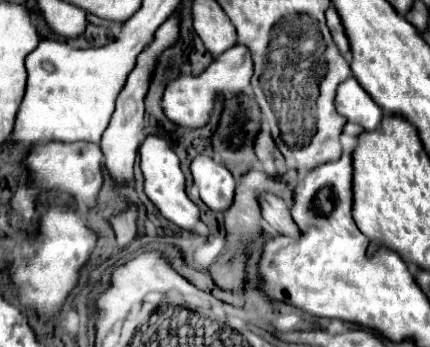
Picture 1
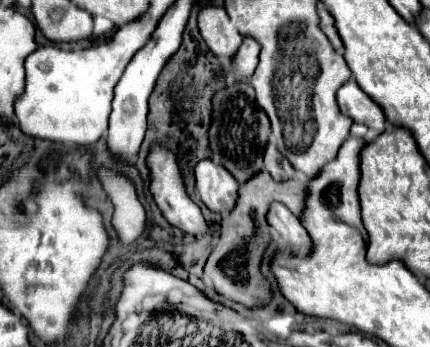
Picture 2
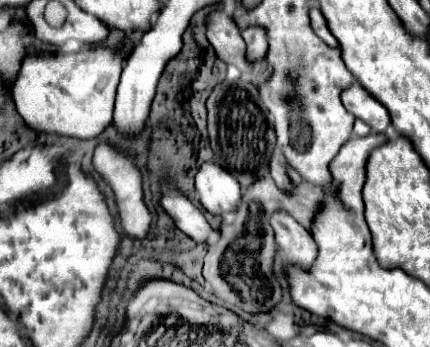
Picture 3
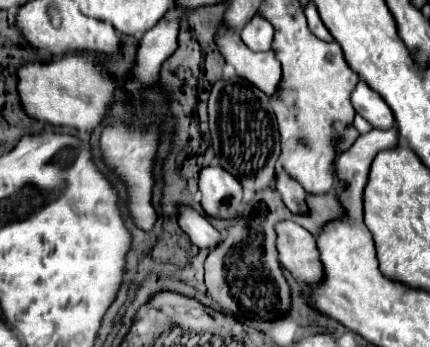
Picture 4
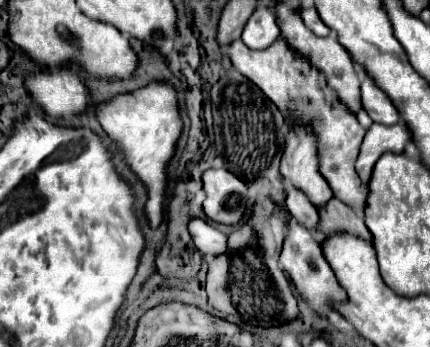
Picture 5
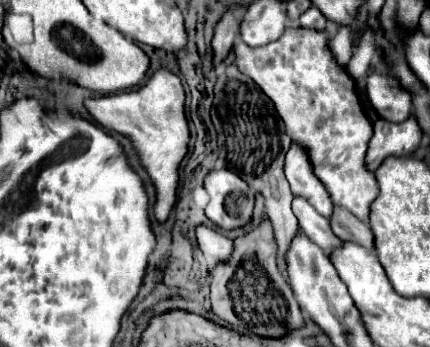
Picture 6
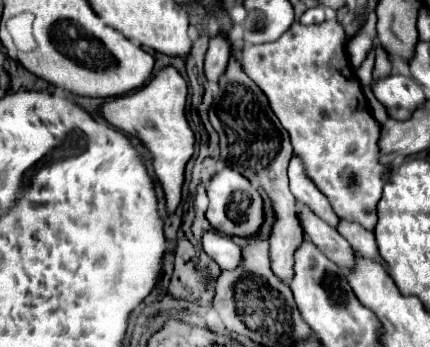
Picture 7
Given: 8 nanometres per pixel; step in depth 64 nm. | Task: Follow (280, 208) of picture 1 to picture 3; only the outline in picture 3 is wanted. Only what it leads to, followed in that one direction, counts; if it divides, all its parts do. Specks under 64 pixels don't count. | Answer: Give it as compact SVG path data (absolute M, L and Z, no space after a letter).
M278 212L272 216L272 228L276 234L278 252L282 252L282 260L286 266L298 266L308 270L316 260L316 242L310 230L302 228L290 214Z

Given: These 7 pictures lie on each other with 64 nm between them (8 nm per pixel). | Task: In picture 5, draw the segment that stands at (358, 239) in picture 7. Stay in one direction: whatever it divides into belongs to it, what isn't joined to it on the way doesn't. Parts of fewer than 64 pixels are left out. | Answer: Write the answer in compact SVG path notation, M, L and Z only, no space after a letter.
M332 198L322 210L320 210L320 230L324 230L324 234L334 236L340 232L348 232L354 234L362 240L372 240L372 234L368 232L364 220L344 202Z

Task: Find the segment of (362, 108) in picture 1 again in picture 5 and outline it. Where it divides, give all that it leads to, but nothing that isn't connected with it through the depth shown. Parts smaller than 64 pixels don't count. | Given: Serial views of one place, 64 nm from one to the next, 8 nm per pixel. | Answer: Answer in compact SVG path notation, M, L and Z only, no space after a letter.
M370 76L362 78L360 90L362 90L362 106L366 108L366 112L370 114L374 122L380 122L380 124L400 122L398 108L394 106L390 96L384 94L384 90L380 90L380 86Z

